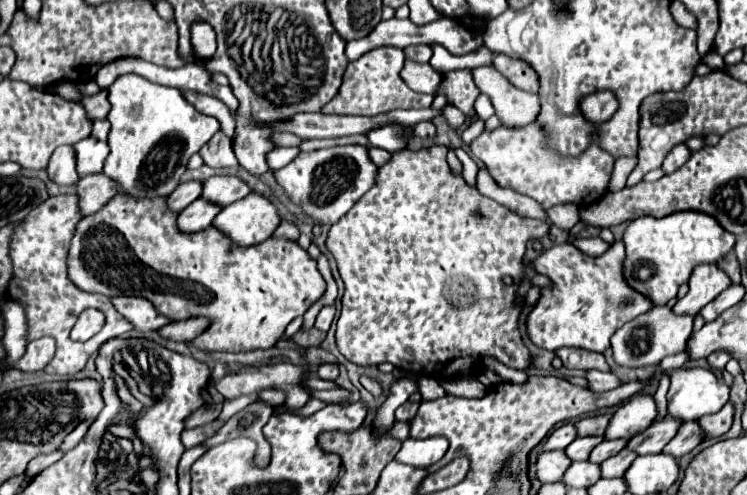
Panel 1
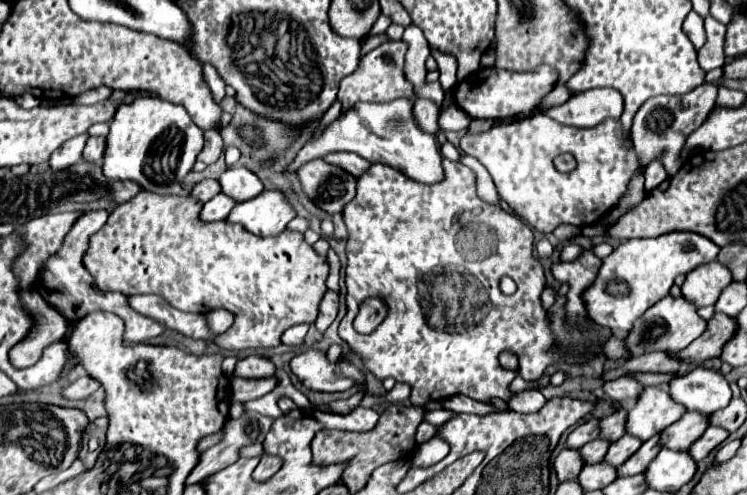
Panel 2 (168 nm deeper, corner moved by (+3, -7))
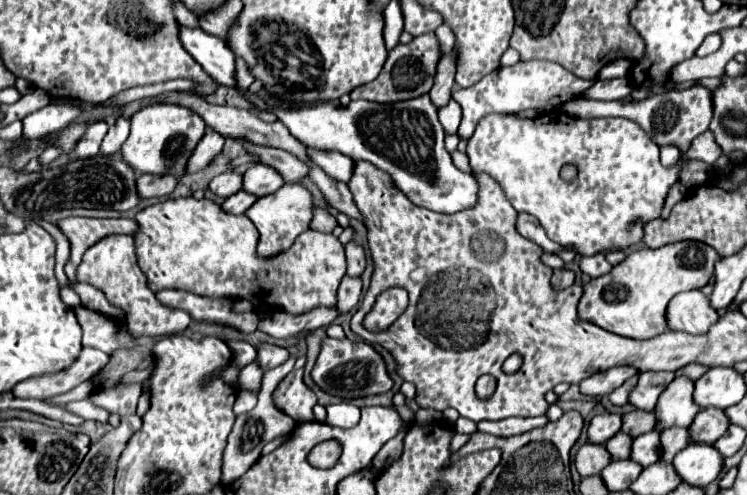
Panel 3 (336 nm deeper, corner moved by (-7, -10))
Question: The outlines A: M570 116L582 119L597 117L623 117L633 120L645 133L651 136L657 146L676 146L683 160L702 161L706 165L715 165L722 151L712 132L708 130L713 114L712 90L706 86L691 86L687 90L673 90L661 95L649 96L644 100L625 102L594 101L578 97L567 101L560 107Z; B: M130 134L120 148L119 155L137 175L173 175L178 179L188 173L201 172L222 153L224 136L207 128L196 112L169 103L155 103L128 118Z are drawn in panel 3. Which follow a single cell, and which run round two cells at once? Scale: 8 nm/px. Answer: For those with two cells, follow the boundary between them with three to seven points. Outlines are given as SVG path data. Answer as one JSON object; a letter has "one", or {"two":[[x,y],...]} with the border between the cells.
{"A":{"two":[[707,128],[690,142],[690,145],[683,154],[683,158]]},"B":{"two":[[207,128],[188,157],[186,164],[188,172]]}}

